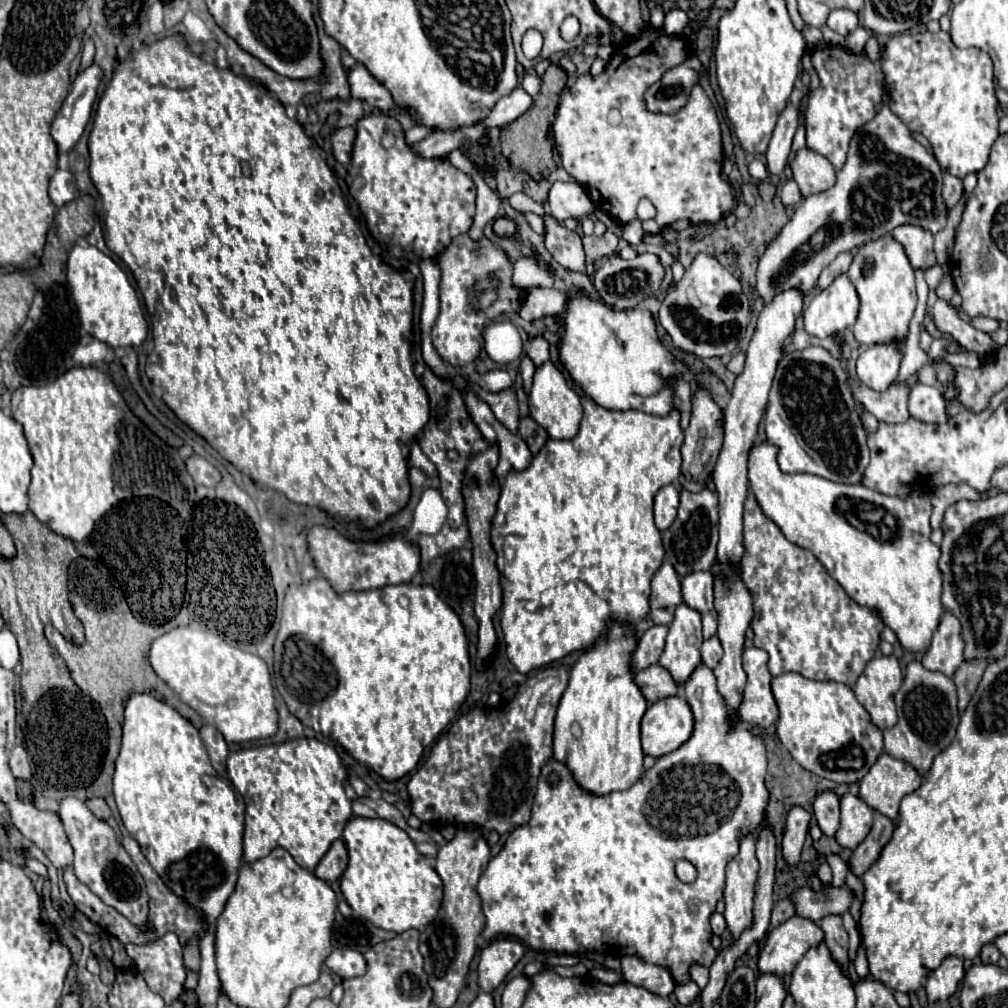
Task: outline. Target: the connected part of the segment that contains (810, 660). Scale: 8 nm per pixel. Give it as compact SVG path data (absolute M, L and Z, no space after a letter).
M750 493L744 505L744 541L746 553L742 555L742 583L752 595L754 601L754 645L768 651L768 671L778 677L784 673L800 673L814 681L836 681L852 687L866 667L866 663L876 655L876 647L880 643L880 631L884 623L870 609L860 607L852 601L846 591L834 581L822 563L806 549L790 543L784 533L770 521L762 509L758 509L758 501Z

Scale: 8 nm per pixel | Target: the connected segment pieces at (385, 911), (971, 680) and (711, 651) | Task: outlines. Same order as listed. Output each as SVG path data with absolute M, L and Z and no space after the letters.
M352 817L342 841L348 849L348 865L340 877L340 889L352 911L394 933L420 929L434 921L442 901L442 879L424 861L408 833L380 817Z
M962 661L962 665L954 673L954 683L958 687L958 709L960 713L966 709L970 697L974 695L974 689L978 687L978 681L982 679L982 673L986 669L988 661Z
M710 637L708 641L702 643L702 661L706 667L710 669L716 669L718 667L718 661L722 657L722 645L718 641L718 637Z

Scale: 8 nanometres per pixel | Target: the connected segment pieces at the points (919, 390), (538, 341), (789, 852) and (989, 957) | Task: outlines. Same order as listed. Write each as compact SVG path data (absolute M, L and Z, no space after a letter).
M914 383L908 393L908 411L914 419L924 423L944 423L946 421L946 401L940 389Z
M542 335L534 337L530 343L530 349L528 349L528 357L534 361L534 365L548 361L550 359L550 343Z
M792 807L786 819L786 829L782 839L782 859L786 865L800 863L800 851L808 835L808 825L810 825L810 813L802 807Z
M994 943L984 945L984 947L982 947L982 953L980 953L980 959L982 959L984 965L988 965L988 963L998 963L998 959L1000 959L998 947L996 947Z

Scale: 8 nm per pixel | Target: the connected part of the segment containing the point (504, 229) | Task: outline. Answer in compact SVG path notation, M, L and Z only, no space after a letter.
M500 217L500 219L496 219L496 223L494 223L494 231L500 233L500 235L512 235L512 233L516 231L516 225L514 225L514 221L510 221L508 217Z

